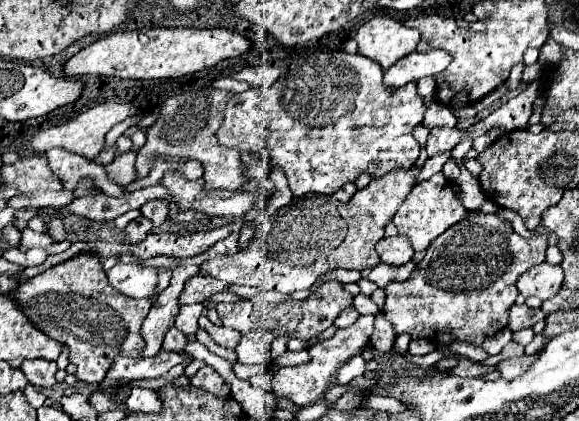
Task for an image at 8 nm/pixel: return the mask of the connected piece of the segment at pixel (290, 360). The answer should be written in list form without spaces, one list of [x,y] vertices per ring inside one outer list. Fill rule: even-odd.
[[[302,350],[299,352],[290,352],[287,351],[280,355],[271,365],[271,370],[275,373],[275,371],[279,370],[284,366],[294,366],[306,363],[310,360],[310,356],[308,350]]]

